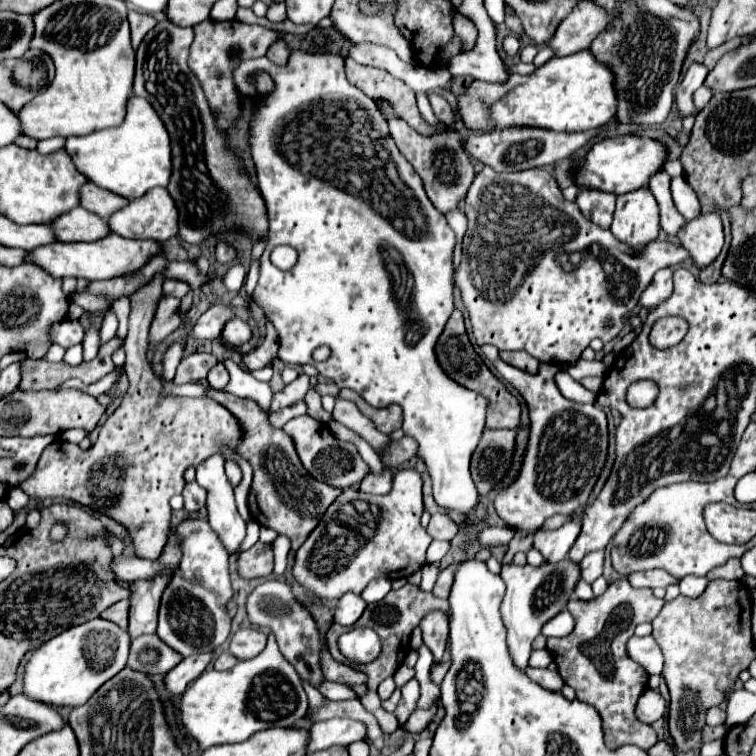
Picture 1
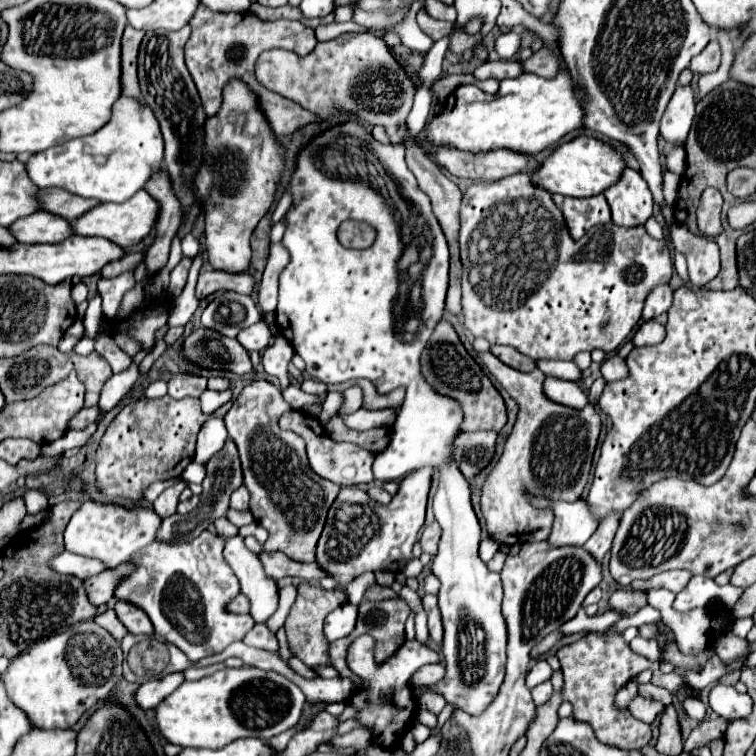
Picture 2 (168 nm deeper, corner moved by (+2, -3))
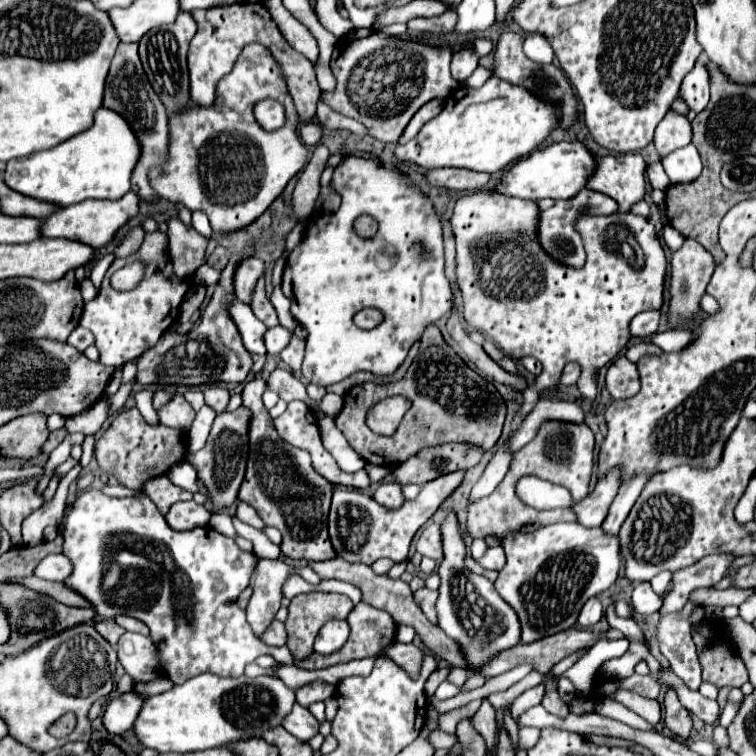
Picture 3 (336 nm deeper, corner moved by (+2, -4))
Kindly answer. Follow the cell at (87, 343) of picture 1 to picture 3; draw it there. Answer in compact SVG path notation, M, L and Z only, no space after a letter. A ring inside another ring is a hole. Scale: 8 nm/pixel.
M107 252L105 256L101 256L101 258L95 262L95 266L93 266L93 270L91 270L91 280L93 280L93 284L95 284L97 288L101 286L101 280L103 280L103 276L105 276L107 268L111 266L113 258L115 258L115 254L113 254L113 252Z

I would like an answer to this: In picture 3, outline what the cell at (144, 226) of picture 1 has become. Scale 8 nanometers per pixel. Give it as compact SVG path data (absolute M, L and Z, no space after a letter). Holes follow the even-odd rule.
M127 192L119 200L85 200L67 208L61 208L41 222L41 236L47 238L67 238L81 244L87 244L91 248L101 248L109 244L109 240L115 236L115 232L133 216L137 216L139 210L139 196L135 192Z

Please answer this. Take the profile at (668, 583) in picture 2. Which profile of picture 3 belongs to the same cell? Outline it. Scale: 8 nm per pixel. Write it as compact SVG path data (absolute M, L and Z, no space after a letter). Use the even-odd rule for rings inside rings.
M713 554L713 556L705 556L701 562L689 566L689 568L677 570L673 574L673 582L675 582L673 592L664 598L663 607L659 612L660 616L679 612L687 604L689 592L693 592L695 588L715 586L717 582L721 582L725 572L733 564L733 560L735 560L735 556L731 556L731 554Z

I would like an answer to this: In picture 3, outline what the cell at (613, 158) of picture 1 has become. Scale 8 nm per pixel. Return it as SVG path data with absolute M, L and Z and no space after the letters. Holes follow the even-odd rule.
M579 140L557 142L551 146L539 148L539 150L531 152L529 156L525 156L523 160L515 162L507 170L507 176L503 174L499 178L495 190L505 196L533 200L533 202L541 200L541 198L553 198L553 200L573 198L573 194L577 194L577 190L581 190L585 186L585 178L589 178L589 174L593 172L593 166L595 166L595 156Z

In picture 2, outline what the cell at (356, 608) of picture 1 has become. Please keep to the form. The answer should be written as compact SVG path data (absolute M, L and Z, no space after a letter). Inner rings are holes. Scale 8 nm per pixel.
M343 603L341 607L337 607L335 611L331 611L325 619L325 637L329 641L341 639L345 635L349 635L355 627L357 621L357 605L353 603Z

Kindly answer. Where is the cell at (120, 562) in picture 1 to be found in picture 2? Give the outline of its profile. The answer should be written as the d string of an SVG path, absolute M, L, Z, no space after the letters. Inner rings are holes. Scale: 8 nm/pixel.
M63 551L61 555L57 555L51 561L51 567L57 573L65 573L65 575L75 575L81 579L89 579L93 575L99 575L105 571L105 565L99 559L91 559L91 557L83 557L83 555L73 555L69 551Z

